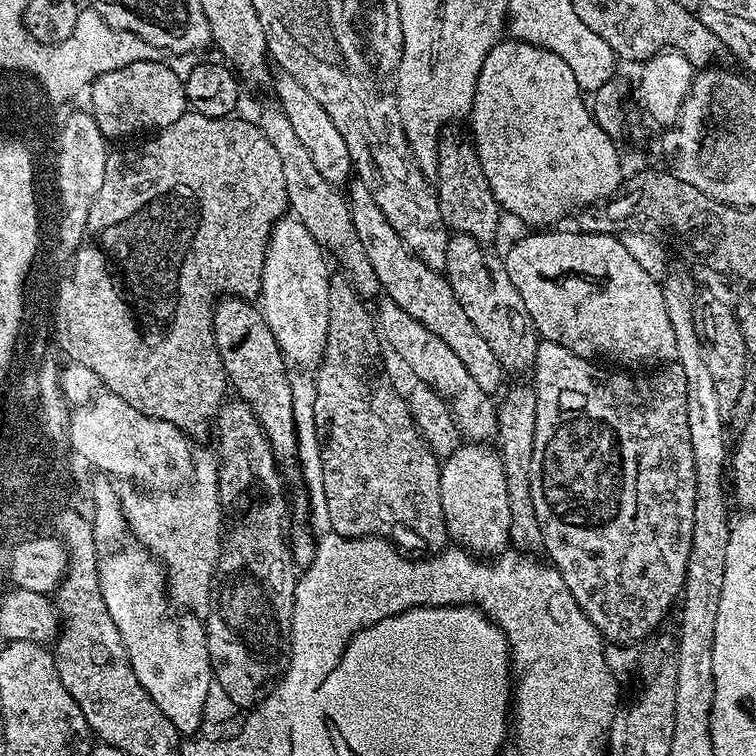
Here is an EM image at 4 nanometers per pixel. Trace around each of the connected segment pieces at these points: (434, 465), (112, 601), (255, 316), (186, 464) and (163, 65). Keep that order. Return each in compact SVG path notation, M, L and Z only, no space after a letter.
M337 275L328 278L330 326L326 326L324 356L314 372L314 426L322 441L322 490L326 494L330 529L350 538L383 536L408 554L439 554L445 551L450 540L442 514L441 461L416 428L407 399L402 392L400 396L384 369L385 349L373 309L368 309L371 307L358 295L346 275Z
M96 484L92 488L92 504L90 519L100 555L102 598L110 618L114 618L114 626L118 626L118 634L122 634L130 666L134 666L142 690L174 722L181 737L195 737L200 724L205 723L203 706L214 681L205 625L196 614L172 616L164 565L143 544L134 542L118 492L116 496L110 485Z
M225 296L217 300L216 309L212 312L212 329L214 330L214 342L218 346L218 354L222 358L222 366L228 376L231 391L254 410L258 422L270 442L270 450L274 454L283 479L288 482L299 481L302 476L300 442L296 433L296 407L292 393L292 376L290 371L288 372L289 361L274 338L274 330L270 330L270 326L266 326L266 318L255 303L239 300L236 296Z
M107 390L71 413L69 442L71 451L86 463L122 480L133 480L133 485L156 494L185 487L192 474L194 455L188 449L190 440L178 426L134 410L130 402L122 402L122 398Z
M136 61L116 71L104 72L92 82L88 94L91 94L90 111L108 140L165 128L188 110L184 81L166 62Z

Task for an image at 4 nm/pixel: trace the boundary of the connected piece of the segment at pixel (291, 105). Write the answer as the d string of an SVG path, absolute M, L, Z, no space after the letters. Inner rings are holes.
M280 74L277 78L276 94L280 98L278 107L286 114L286 118L290 118L290 126L294 126L294 134L298 134L302 146L310 150L310 159L314 162L314 167L322 173L322 178L337 186L347 185L354 176L350 150L346 150L346 142L342 139L342 134L338 134L338 126L334 126L330 114L322 110L322 105L307 92L302 82L290 75Z

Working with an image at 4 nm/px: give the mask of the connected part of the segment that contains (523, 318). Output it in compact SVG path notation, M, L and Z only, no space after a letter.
M453 235L446 254L448 282L478 334L490 342L490 350L494 350L494 358L498 358L500 365L509 373L535 369L542 337L526 310L526 302L522 302L522 294L510 282L504 256L495 256L490 249L469 236Z

